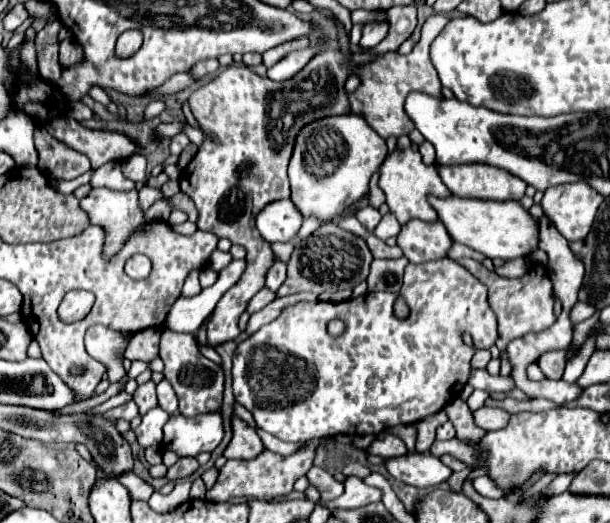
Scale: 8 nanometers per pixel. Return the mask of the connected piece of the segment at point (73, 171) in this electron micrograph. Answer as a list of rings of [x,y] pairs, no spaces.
[[[46,128],[34,130],[34,144],[40,156],[38,168],[54,178],[74,180],[82,172],[90,170],[90,160],[84,154],[74,152],[72,148],[64,148],[64,144],[54,140]]]

